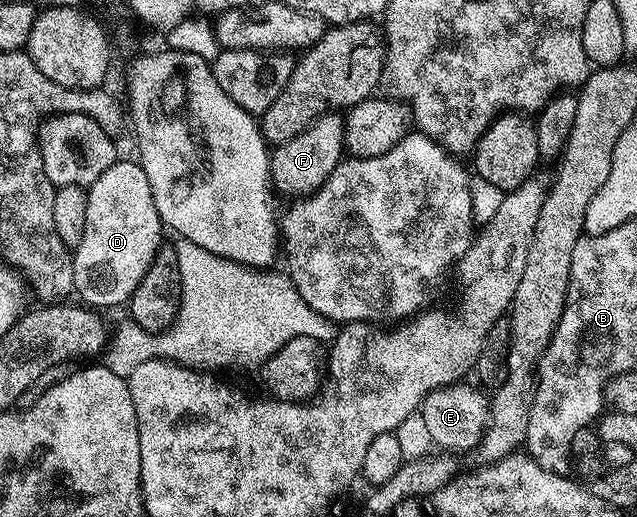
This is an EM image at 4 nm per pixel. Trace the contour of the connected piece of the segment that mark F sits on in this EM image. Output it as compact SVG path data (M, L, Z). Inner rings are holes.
M340 113L319 115L309 127L302 129L302 133L279 144L270 155L272 183L277 188L297 187L300 193L311 193L323 185L330 173L334 173L334 169L342 162L342 156L345 154L345 120L345 116Z

